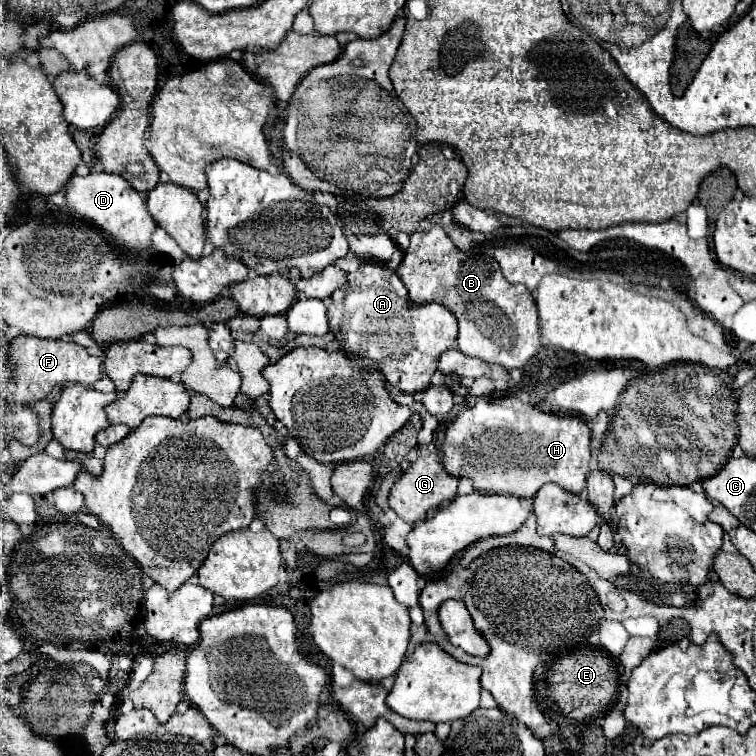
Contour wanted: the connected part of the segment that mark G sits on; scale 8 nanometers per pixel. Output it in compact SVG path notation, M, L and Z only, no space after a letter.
M433 443L421 445L417 461L411 463L411 467L393 485L391 495L389 495L389 507L407 523L417 523L427 517L429 509L441 507L447 501L451 501L457 495L457 483L459 483L459 477L449 475L445 471L441 463L441 453L437 451L437 447Z

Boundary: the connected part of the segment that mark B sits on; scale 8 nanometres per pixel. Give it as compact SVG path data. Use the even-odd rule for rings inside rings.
M431 225L427 231L417 231L411 235L411 245L405 251L401 265L395 269L397 277L405 283L409 291L409 299L413 305L425 303L439 303L447 307L459 321L459 349L469 355L483 359L485 363L499 363L505 369L521 369L527 365L531 357L535 357L541 349L541 333L539 333L539 319L537 307L531 291L523 285L511 285L503 279L499 271L499 263L487 255L467 255L459 251L455 243L447 237L441 225Z

